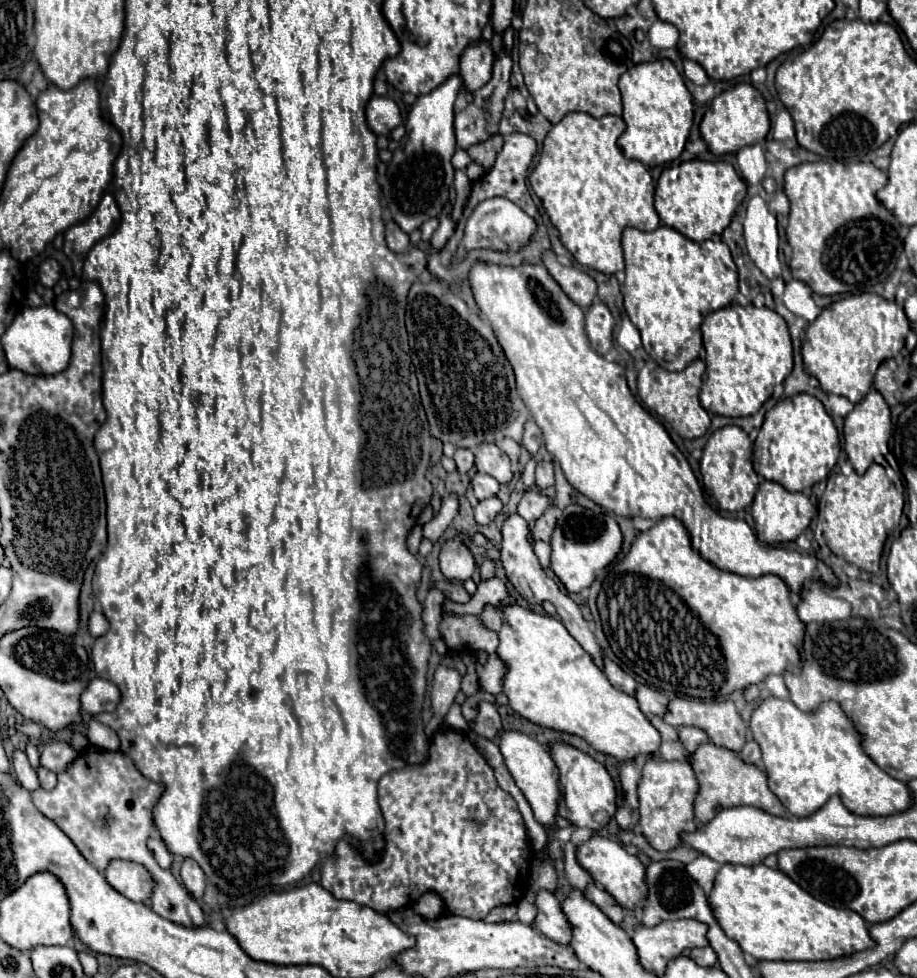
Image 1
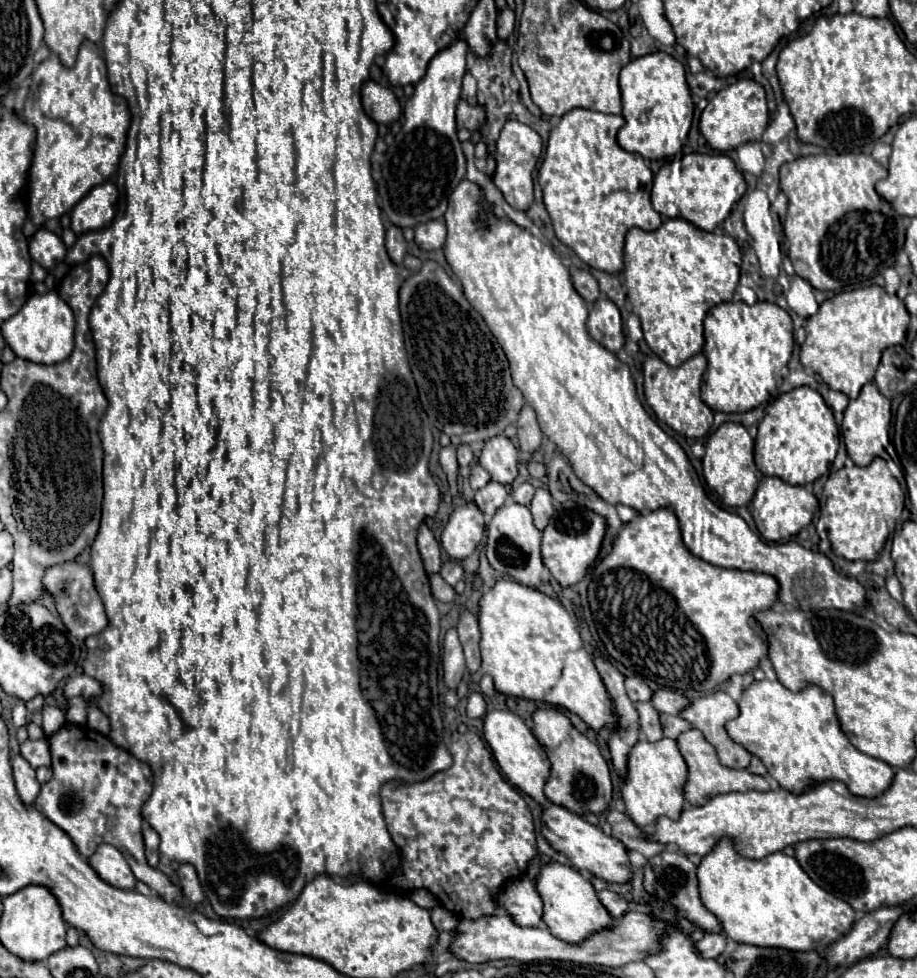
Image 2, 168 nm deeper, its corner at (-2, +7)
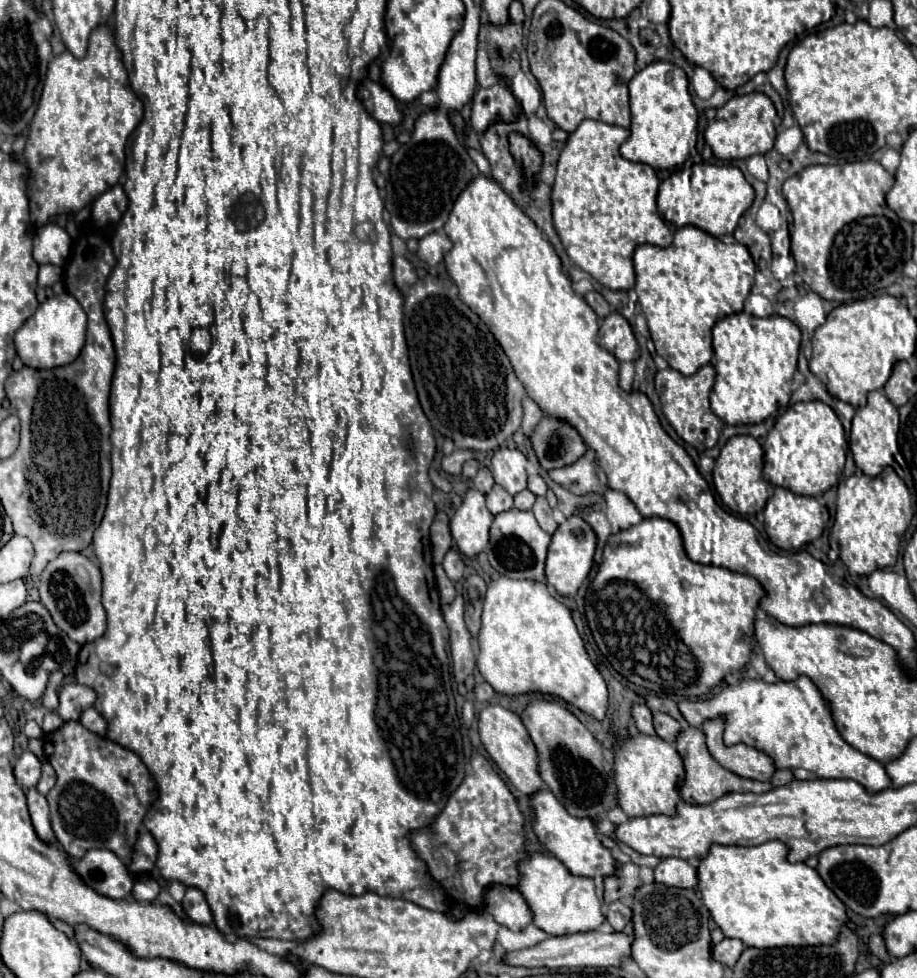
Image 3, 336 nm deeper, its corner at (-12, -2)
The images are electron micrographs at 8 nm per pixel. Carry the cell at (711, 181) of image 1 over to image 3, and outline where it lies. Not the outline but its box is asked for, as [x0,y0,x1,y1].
[657,164,755,236]

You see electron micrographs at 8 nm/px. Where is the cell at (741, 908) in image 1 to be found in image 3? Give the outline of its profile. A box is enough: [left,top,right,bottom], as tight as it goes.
[697,840,847,948]

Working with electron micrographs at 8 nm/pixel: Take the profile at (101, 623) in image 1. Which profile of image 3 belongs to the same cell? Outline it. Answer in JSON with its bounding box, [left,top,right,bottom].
[39,552,107,644]

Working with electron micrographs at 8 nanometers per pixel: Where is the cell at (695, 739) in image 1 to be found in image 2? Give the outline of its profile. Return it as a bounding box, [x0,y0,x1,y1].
[661,713,693,739]

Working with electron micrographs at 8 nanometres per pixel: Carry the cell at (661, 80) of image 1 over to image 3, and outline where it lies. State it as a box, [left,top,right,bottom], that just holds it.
[621,60,697,170]

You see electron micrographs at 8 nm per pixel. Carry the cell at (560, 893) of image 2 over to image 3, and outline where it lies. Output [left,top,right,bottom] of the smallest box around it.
[517,852,603,936]

